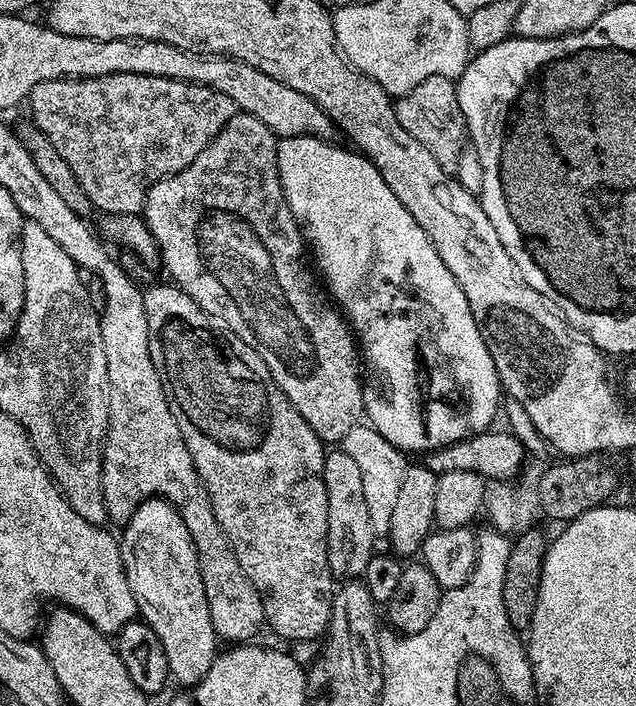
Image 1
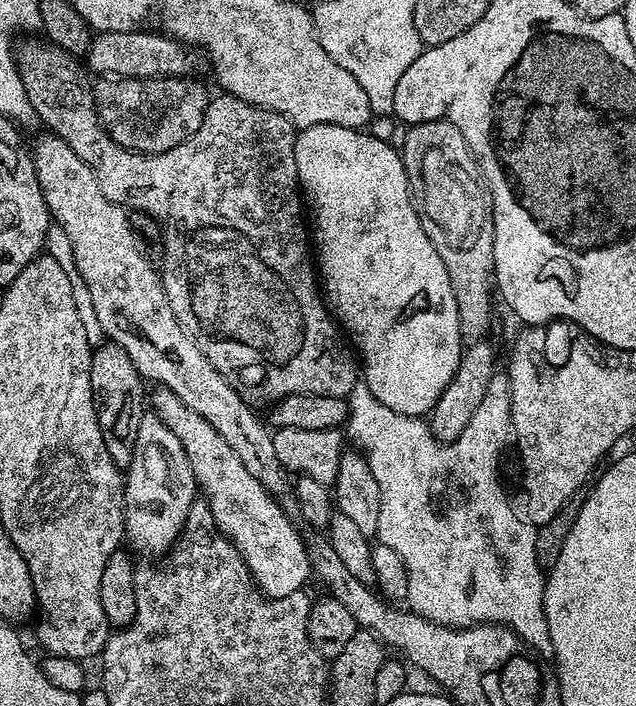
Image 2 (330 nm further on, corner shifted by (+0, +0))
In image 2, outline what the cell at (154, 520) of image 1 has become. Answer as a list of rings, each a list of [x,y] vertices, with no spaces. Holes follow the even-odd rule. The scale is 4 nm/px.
[[[155,414],[141,416],[134,458],[124,476],[124,540],[129,544],[127,547],[133,553],[141,552],[144,558],[160,558],[171,552],[184,529],[190,506],[197,499],[196,475],[192,473],[186,450],[182,442],[178,442],[174,430],[166,427],[162,418]]]

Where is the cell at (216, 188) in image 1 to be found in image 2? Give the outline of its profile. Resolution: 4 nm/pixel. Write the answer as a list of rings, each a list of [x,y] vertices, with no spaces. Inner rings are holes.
[[[42,42],[42,44],[28,44],[18,52],[18,71],[22,78],[22,86],[30,98],[30,106],[37,121],[45,124],[51,135],[62,138],[90,170],[94,170],[94,178],[98,178],[98,187],[102,194],[110,198],[110,202],[119,204],[125,210],[133,212],[145,212],[156,221],[163,236],[162,279],[164,282],[164,293],[178,318],[178,322],[194,338],[194,342],[206,354],[206,358],[228,379],[229,384],[237,389],[243,390],[249,397],[261,396],[267,402],[275,402],[290,394],[318,394],[319,396],[343,396],[347,397],[352,387],[358,383],[358,364],[353,353],[344,349],[340,341],[341,333],[338,324],[330,315],[326,307],[326,301],[318,287],[318,276],[314,271],[314,256],[310,251],[310,232],[306,227],[306,216],[300,213],[300,200],[302,204],[302,189],[296,178],[296,163],[294,162],[294,146],[296,145],[297,129],[292,121],[287,120],[282,114],[271,112],[265,108],[259,108],[253,104],[247,104],[245,100],[239,100],[237,96],[227,94],[213,95],[208,102],[208,109],[204,115],[202,126],[186,138],[178,146],[174,146],[165,152],[132,152],[124,148],[105,130],[100,123],[100,110],[96,103],[96,94],[93,81],[86,71],[85,65],[75,55],[68,53],[56,44]]]

